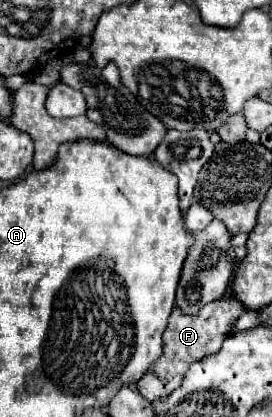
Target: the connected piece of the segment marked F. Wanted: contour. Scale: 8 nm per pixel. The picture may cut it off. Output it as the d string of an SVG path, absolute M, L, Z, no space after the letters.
M223 295L221 299L215 299L201 307L201 311L197 311L195 315L185 315L179 307L175 307L169 317L169 325L163 333L163 357L137 381L139 393L149 401L157 401L171 395L173 389L179 387L191 363L201 361L221 349L221 343L225 341L225 337L229 335L243 311L245 305L241 305L241 301L235 299L235 295Z

